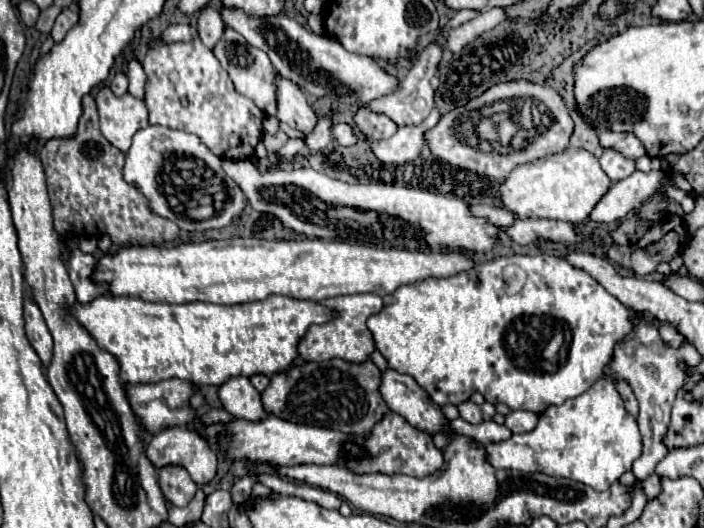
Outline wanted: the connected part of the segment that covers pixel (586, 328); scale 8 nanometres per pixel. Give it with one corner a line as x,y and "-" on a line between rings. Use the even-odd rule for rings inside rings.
514,254
514,256
504,256
504,258
492,258
488,262
480,262
476,264
472,270
468,272
460,272
456,276
450,276
450,278
428,278
428,280
422,280
418,284
408,284
408,286
400,286
394,294
392,294
392,302
386,302
384,308
378,312
378,314
372,314
368,318
368,330
372,332
372,338
374,338
374,344
376,344
376,350
386,358
388,366
400,374
408,374
412,376
418,386
422,390
428,392
430,400
438,406
444,406
444,404
454,404
458,406
460,402
466,402
472,392
480,392
486,402
490,404
506,404
510,406
512,410
530,410
534,414
542,414
548,406
552,404
562,404
566,402
568,398
576,398
580,396
584,390
588,390
588,386
592,386
598,378
604,376
604,368
608,366
610,358
612,358
612,352
614,352
614,344
620,342
626,334
630,334
634,328
636,328
636,322
634,318
646,318
652,326
658,328
660,332
660,338
670,346
670,348
680,348
684,342
688,342
688,338
678,332
676,324
672,322
662,322
658,318
652,318
652,316
646,316
642,312
634,312
630,310
628,306
624,306
620,300
612,298
612,294
608,294
590,274
584,274
582,270
576,270
574,266
570,266
568,262
564,262
560,256
556,254
-
554,336
554,350
544,350
548,346
548,340
552,340

